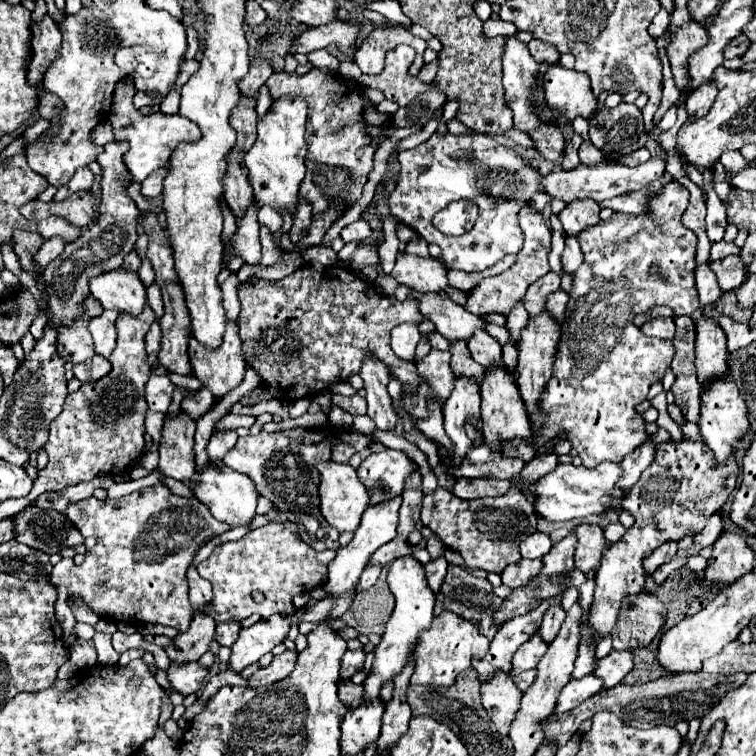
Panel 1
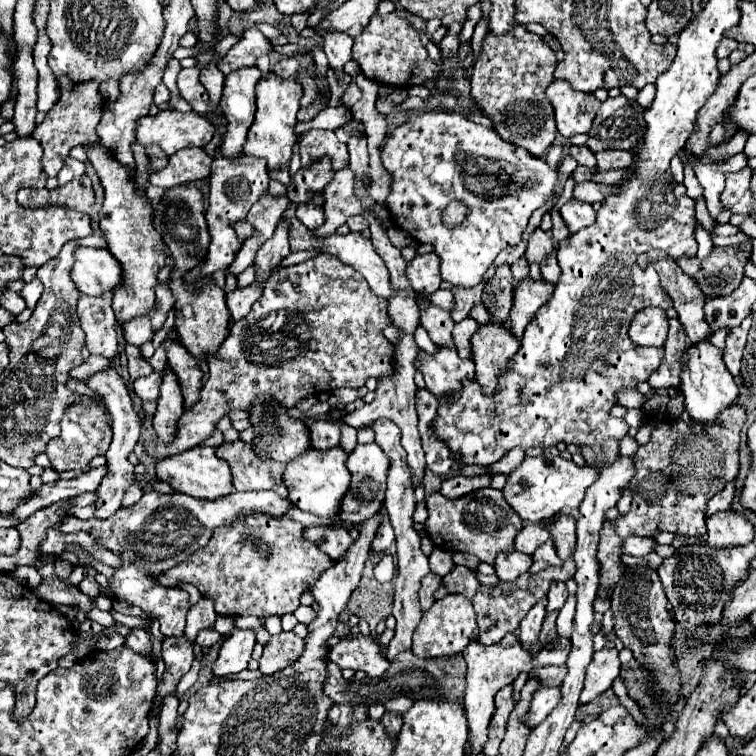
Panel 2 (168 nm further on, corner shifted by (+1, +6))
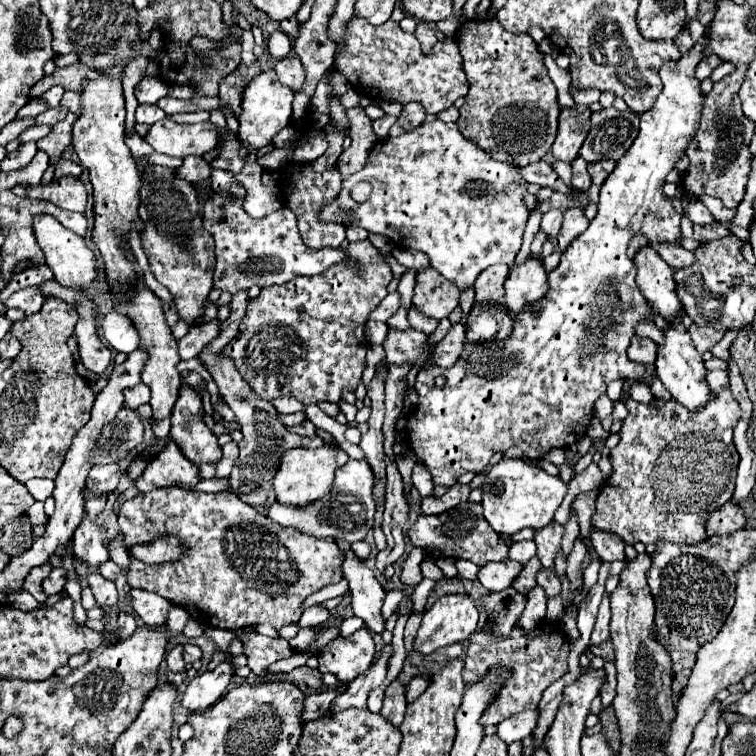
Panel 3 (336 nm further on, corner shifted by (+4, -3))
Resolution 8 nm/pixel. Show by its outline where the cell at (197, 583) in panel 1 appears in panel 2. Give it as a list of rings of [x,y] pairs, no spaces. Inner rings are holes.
[[[200,598],[200,602],[196,606],[190,608],[188,612],[188,624],[186,624],[186,632],[184,632],[184,638],[188,642],[194,642],[196,634],[204,628],[212,628],[214,626],[214,620],[216,620],[216,612],[212,608],[212,600],[210,598]]]

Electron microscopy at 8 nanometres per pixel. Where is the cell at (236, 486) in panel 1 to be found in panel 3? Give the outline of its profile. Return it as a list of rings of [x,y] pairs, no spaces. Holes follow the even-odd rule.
[[[171,441],[167,449],[163,449],[149,461],[135,485],[139,491],[147,493],[159,487],[175,487],[177,483],[183,483],[185,487],[195,487],[197,481],[201,481],[199,467],[195,463],[189,463],[189,459],[181,455],[177,443]]]

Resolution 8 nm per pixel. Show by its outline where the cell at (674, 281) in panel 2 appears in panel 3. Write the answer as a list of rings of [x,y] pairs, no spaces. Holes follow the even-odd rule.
[[[641,247],[635,255],[637,265],[637,285],[653,309],[667,321],[675,317],[685,317],[681,311],[681,301],[677,299],[677,287],[673,283],[673,269],[659,257],[651,247]]]

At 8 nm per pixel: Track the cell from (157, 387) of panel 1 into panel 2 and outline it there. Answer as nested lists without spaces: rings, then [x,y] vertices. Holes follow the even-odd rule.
[[[152,372],[148,376],[134,380],[134,392],[142,400],[156,400],[158,390],[160,390],[160,374],[158,372]]]

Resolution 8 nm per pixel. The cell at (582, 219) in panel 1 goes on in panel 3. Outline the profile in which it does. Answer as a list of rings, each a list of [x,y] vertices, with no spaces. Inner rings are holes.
[[[579,207],[567,209],[567,211],[563,213],[563,225],[561,225],[561,231],[559,231],[559,235],[557,235],[559,249],[565,251],[567,245],[569,245],[577,235],[581,235],[587,227],[589,227],[589,219],[585,217],[583,209],[579,209]]]

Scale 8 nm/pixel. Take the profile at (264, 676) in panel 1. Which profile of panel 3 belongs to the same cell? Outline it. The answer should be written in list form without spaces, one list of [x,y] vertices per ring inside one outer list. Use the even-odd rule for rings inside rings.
[[[257,633],[245,639],[245,655],[251,671],[255,675],[263,675],[275,661],[291,657],[293,649],[285,639],[273,639]]]

